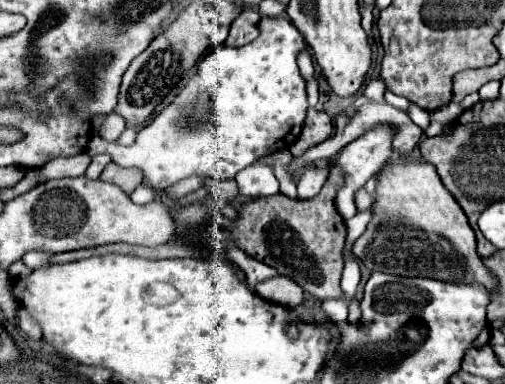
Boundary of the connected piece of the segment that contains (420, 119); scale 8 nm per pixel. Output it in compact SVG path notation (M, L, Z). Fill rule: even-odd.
M411 104L409 110L407 110L407 114L409 114L409 118L411 118L417 126L421 126L423 130L427 128L427 124L429 124L429 114L427 114L427 110L419 108L417 104Z

